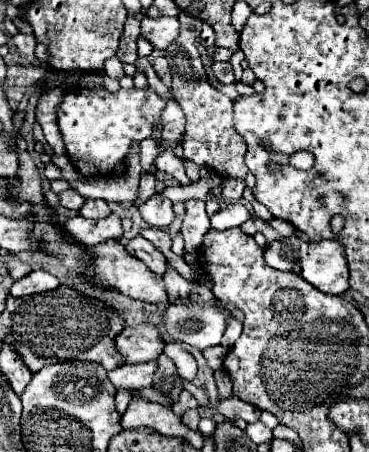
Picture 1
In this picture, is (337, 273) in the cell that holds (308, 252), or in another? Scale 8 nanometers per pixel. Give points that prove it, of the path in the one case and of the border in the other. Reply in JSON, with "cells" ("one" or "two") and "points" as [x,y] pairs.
{"cells":"one","points":[[323,257]]}

